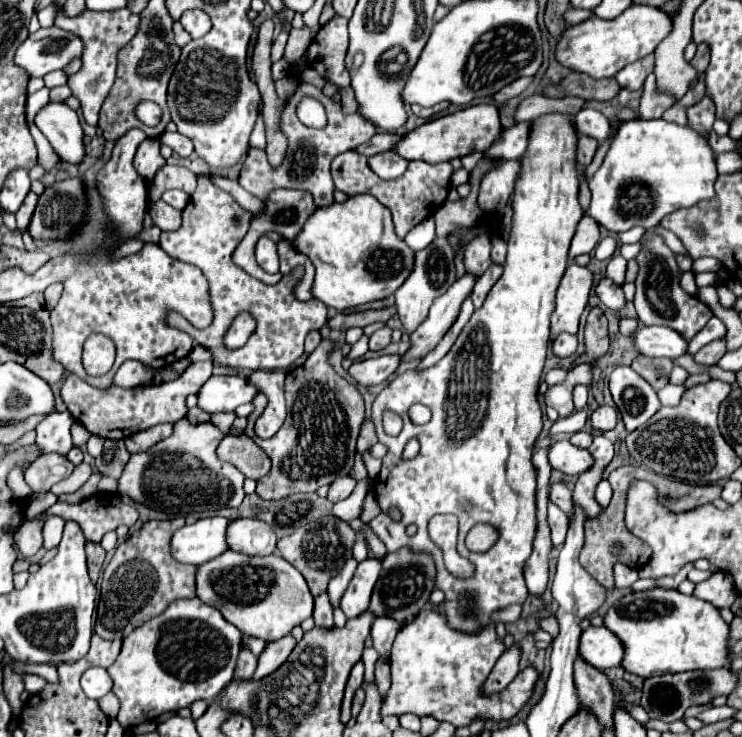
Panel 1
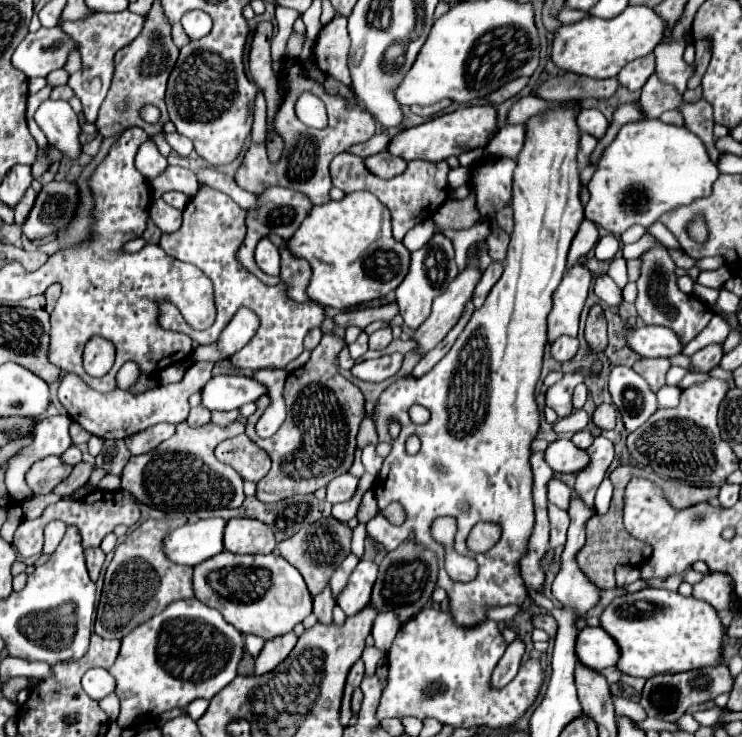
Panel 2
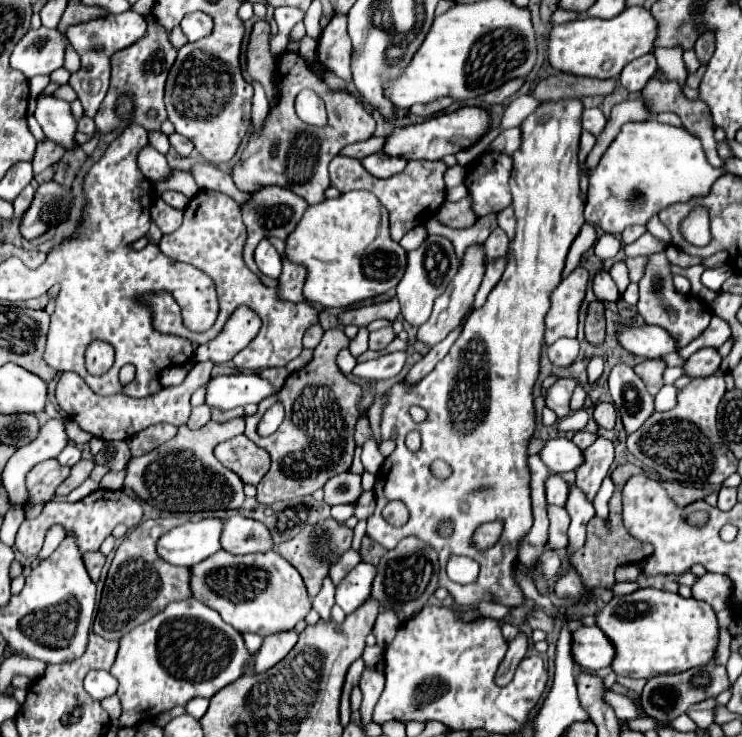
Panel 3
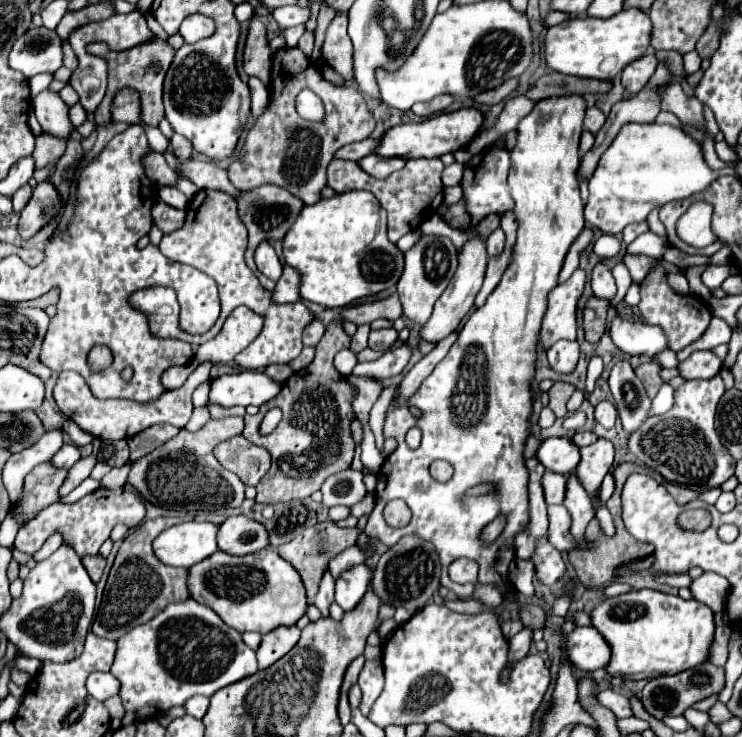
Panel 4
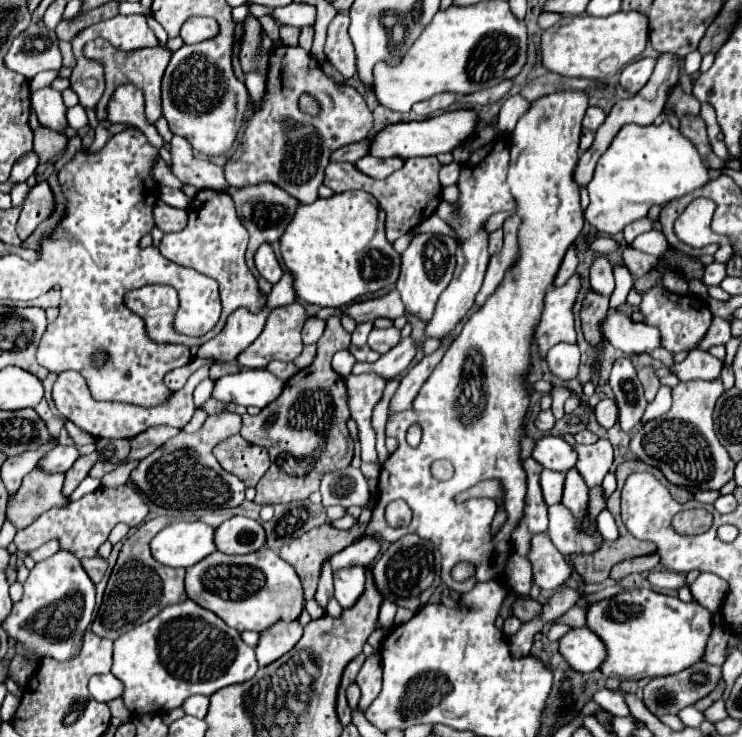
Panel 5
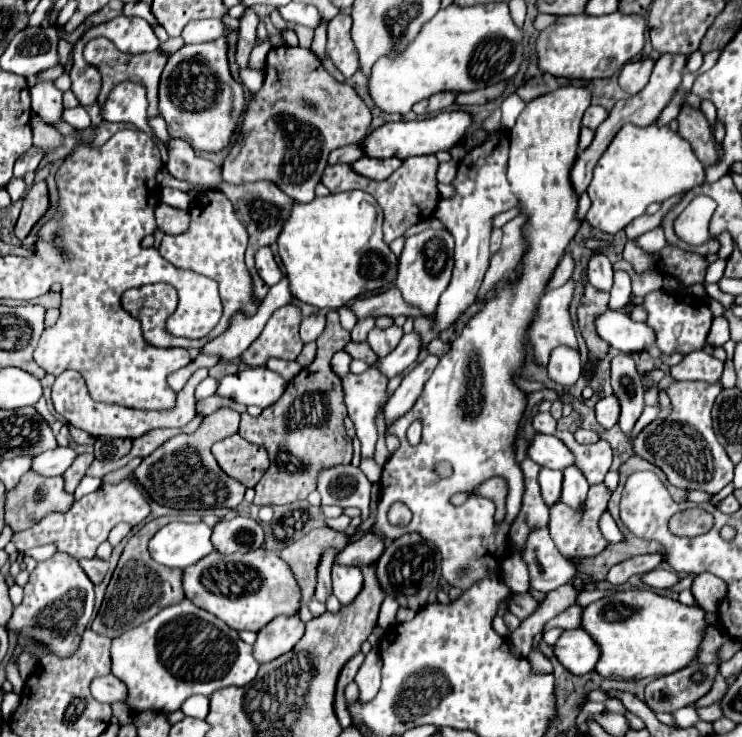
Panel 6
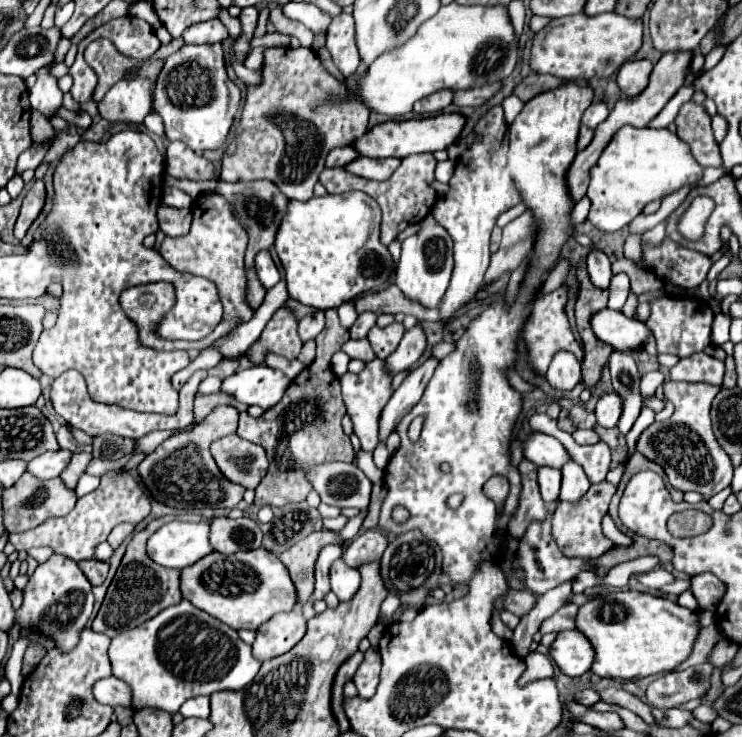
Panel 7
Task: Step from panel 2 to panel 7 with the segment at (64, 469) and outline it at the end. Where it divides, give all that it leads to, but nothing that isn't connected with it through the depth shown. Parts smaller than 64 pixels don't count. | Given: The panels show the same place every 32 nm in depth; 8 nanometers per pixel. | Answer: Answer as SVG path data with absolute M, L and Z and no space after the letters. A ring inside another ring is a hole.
M22 474L22 478L2 492L2 510L4 510L4 528L6 532L26 532L44 524L50 518L66 516L76 504L76 492L66 488L60 478L36 480L34 476Z

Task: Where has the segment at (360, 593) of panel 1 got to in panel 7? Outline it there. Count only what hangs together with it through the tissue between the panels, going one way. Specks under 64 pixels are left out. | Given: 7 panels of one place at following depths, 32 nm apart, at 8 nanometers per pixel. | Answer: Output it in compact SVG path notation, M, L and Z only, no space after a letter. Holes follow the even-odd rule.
M334 560L330 566L330 588L340 600L348 600L360 588L360 574L356 568L344 564L344 560Z

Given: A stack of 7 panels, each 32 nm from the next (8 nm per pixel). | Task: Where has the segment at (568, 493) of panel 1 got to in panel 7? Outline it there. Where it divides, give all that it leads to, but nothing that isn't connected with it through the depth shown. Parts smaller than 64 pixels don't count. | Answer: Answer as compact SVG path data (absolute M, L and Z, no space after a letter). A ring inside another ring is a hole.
M550 466L538 468L538 486L540 486L540 494L544 502L556 500L560 492L560 470Z

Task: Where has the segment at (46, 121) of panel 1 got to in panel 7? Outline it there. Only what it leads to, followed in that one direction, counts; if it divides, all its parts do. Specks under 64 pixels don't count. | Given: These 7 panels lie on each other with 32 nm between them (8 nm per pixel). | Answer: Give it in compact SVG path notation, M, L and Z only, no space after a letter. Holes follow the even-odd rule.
M44 66L36 72L36 84L28 90L30 104L34 110L40 110L48 118L62 106L62 90L58 88L58 78L50 76L50 66Z

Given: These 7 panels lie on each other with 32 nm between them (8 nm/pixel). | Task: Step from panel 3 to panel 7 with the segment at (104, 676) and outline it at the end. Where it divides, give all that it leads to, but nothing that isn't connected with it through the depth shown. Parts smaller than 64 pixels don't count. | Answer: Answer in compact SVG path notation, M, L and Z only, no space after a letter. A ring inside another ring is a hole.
M110 676L104 680L98 680L94 684L94 698L100 704L106 704L110 708L122 706L122 708L132 708L132 690L126 682Z

